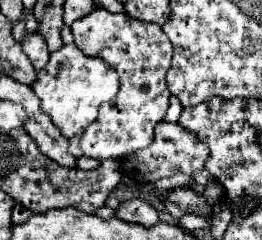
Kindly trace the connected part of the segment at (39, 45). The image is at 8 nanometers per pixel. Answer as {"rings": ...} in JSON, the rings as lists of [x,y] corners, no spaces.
{"rings":[[[27,32],[27,36],[21,40],[21,48],[33,62],[35,70],[41,70],[49,60],[49,50],[45,46],[45,40],[37,32]]]}

